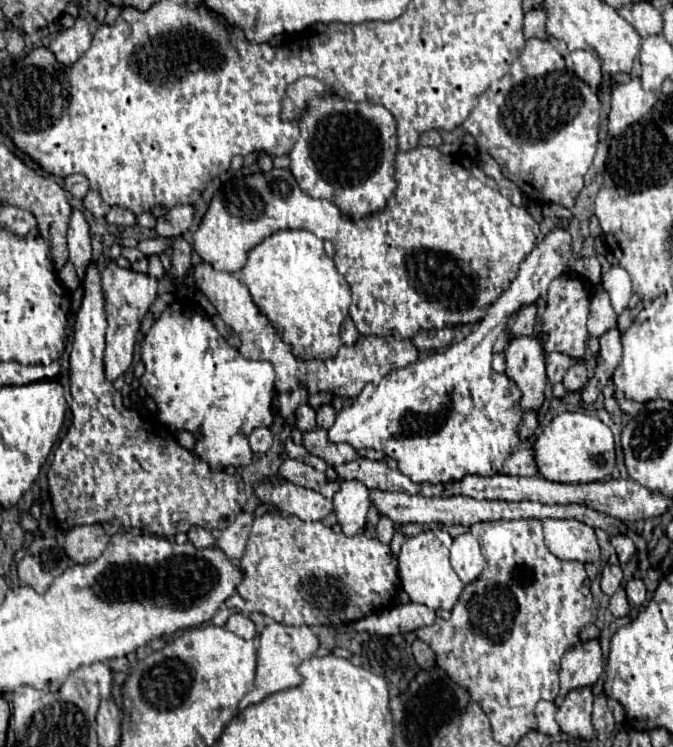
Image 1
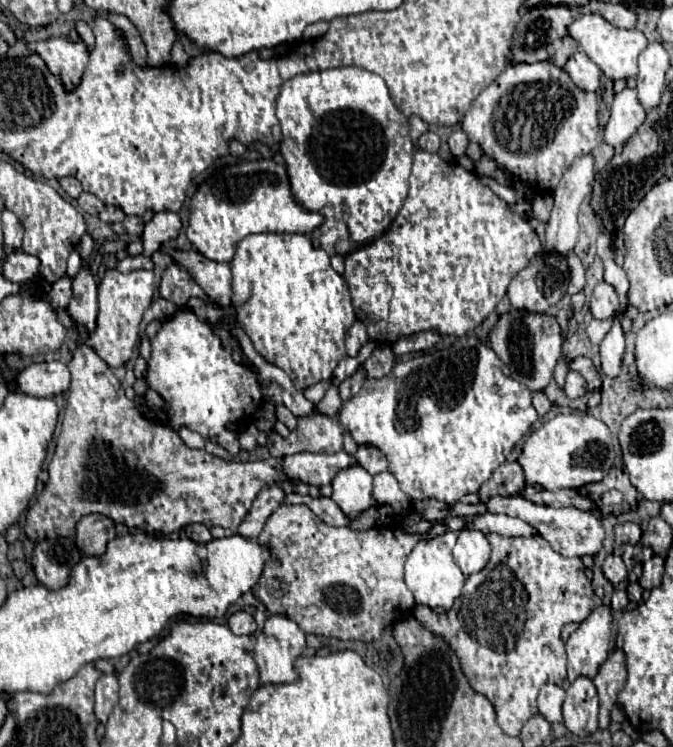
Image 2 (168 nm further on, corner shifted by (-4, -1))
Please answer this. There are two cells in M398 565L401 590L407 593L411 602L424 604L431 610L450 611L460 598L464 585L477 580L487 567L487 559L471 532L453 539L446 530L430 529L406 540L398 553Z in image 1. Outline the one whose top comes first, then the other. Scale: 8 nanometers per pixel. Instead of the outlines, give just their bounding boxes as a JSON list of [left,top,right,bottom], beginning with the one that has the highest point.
[[398,530,464,610],[450,532,487,585]]

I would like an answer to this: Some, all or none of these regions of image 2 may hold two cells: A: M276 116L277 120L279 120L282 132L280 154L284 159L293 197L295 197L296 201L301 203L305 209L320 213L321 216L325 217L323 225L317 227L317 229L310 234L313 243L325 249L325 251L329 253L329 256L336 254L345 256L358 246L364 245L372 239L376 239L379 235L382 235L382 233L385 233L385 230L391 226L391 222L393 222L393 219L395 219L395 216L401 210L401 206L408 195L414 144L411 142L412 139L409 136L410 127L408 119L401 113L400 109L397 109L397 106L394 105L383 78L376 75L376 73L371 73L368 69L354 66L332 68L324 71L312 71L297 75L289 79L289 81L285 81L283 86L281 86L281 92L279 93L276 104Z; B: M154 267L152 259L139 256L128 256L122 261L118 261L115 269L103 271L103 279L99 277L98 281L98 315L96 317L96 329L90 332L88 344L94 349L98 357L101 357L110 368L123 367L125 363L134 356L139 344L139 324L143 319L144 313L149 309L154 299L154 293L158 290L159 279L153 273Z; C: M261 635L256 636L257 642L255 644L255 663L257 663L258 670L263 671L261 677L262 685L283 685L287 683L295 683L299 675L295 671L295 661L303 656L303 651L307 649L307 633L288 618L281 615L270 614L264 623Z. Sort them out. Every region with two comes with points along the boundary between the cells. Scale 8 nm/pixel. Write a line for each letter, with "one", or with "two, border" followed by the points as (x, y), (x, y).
A: one
B: two, border (115, 268), (123, 272), (134, 269), (151, 270)
C: one

